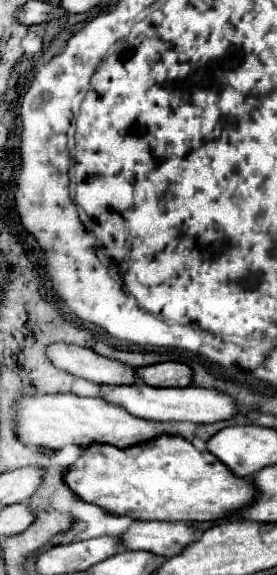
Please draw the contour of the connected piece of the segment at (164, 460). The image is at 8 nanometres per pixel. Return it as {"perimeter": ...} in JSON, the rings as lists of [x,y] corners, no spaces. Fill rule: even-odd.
{"perimeter":[[[161,436],[127,450],[91,444],[63,480],[81,500],[134,520],[215,522],[251,506],[257,496],[251,480],[235,476],[219,458],[199,452],[183,436]]]}

